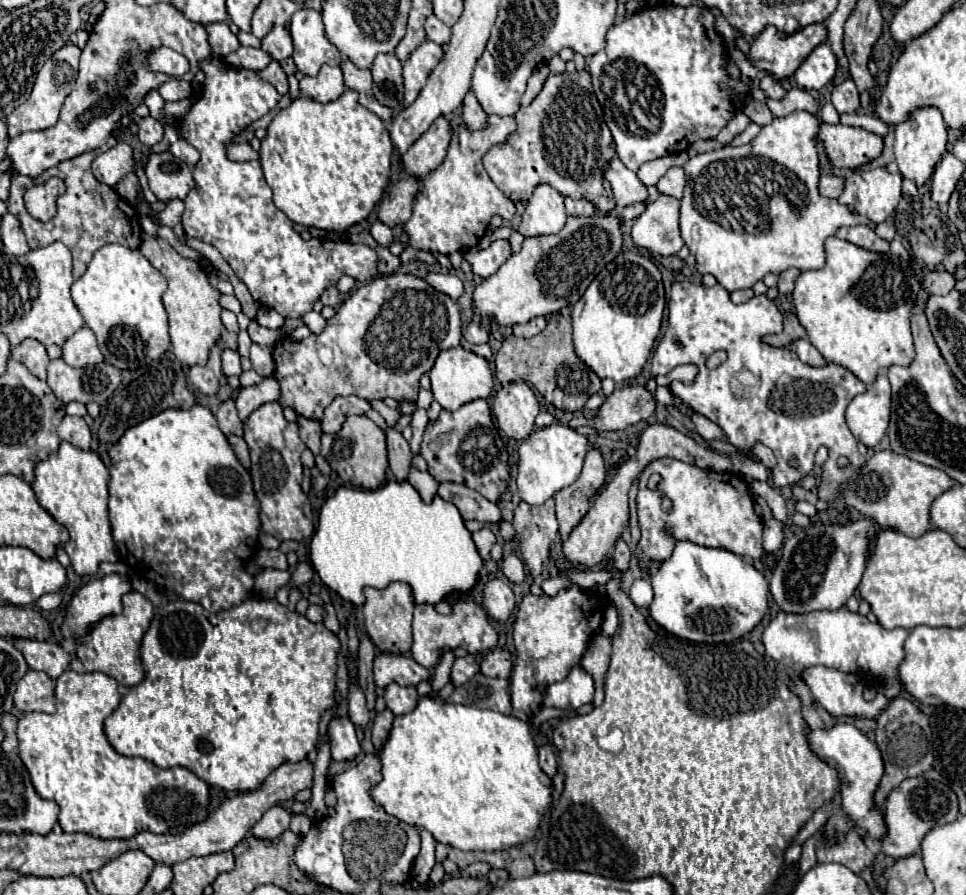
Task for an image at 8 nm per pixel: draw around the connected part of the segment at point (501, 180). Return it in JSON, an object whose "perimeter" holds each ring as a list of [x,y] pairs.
{"perimeter":[[[586,70],[550,74],[534,102],[516,112],[516,124],[518,132],[484,156],[488,176],[508,198],[528,200],[532,190],[546,182],[562,196],[590,200],[600,212],[610,212],[616,206],[604,180],[604,170],[614,158],[614,142]]]}

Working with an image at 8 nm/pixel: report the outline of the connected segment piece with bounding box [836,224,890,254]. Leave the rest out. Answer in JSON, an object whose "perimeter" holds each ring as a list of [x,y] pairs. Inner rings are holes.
{"perimeter":[[[858,224],[858,226],[852,226],[852,228],[840,228],[836,232],[836,236],[842,238],[842,240],[848,240],[848,242],[860,246],[860,248],[868,248],[870,252],[886,254],[890,250],[888,242],[882,240],[882,238],[878,238],[874,234],[874,230],[870,226],[866,226],[866,224]]]}

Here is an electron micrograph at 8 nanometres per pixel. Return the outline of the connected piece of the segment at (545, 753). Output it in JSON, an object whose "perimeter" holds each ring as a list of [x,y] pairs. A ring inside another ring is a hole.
{"perimeter":[[[542,746],[540,752],[538,752],[538,756],[540,756],[540,768],[542,768],[542,772],[544,772],[546,776],[554,778],[554,774],[556,774],[556,756],[554,756],[552,748]]]}

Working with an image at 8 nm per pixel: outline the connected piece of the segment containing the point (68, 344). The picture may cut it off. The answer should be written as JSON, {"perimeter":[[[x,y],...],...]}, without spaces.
{"perimeter":[[[82,326],[76,334],[72,334],[60,348],[62,348],[62,360],[74,368],[104,362],[104,356],[98,350],[96,338],[92,330],[86,326]]]}

